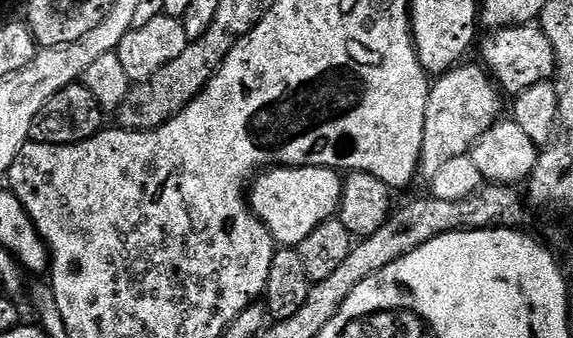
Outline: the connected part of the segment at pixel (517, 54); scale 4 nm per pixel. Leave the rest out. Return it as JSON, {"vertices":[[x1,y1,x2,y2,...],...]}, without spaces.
{"vertices":[[531,23,513,25,507,29,496,29,487,37,490,38,482,45,480,61,503,94,523,93,528,87,550,81,557,74,556,51,552,47,548,35,544,35,541,24]]}

